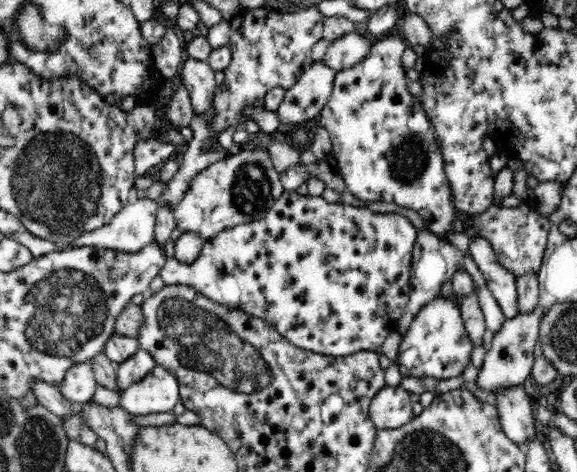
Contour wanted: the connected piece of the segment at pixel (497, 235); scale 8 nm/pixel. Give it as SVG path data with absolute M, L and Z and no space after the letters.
M535 199L522 202L514 209L493 204L484 213L479 214L478 235L489 241L499 264L515 278L526 274L538 276L545 258L545 249L548 247L550 228L550 220L537 212Z

